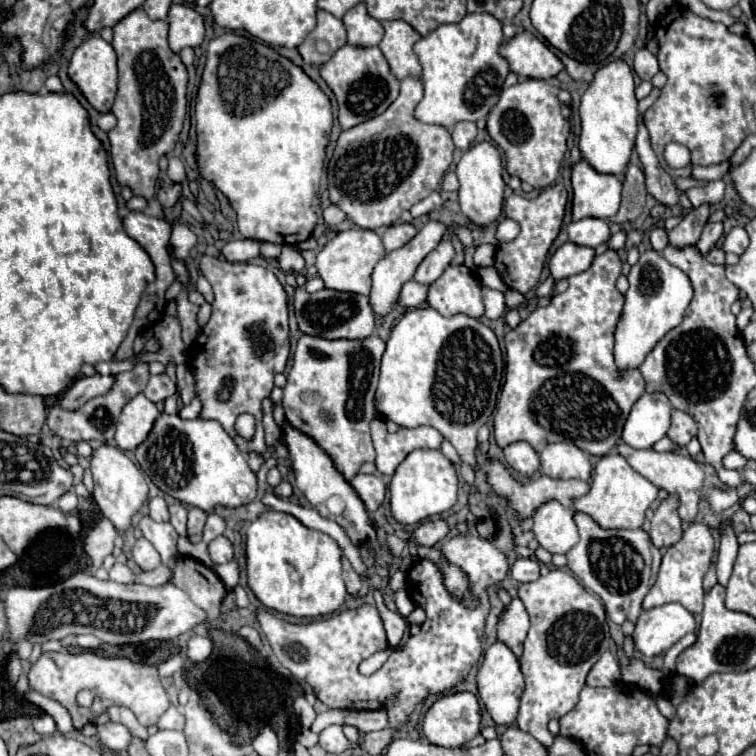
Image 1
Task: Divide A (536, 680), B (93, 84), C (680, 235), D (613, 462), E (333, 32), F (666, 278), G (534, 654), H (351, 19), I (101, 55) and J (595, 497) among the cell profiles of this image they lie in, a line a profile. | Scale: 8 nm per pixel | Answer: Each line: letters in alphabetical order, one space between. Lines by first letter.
A G
B I
C
D J
E
F
H

